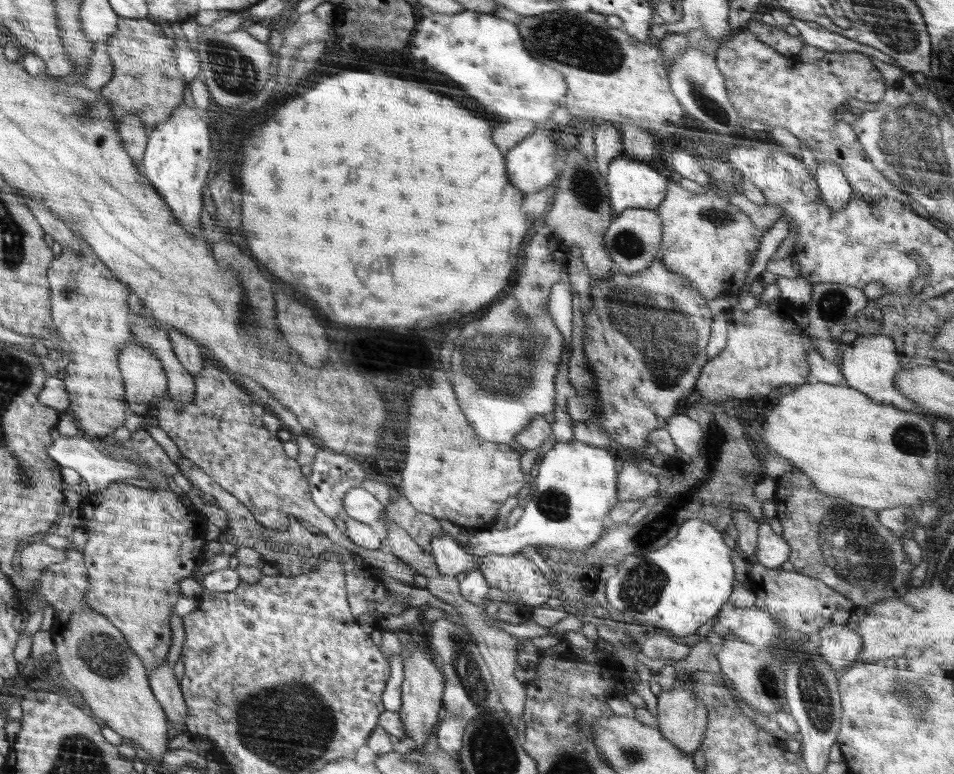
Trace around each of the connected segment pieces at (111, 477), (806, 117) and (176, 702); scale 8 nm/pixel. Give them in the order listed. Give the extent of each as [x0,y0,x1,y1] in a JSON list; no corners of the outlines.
[[48,433,143,492],[714,29,908,206],[150,661,187,733]]

